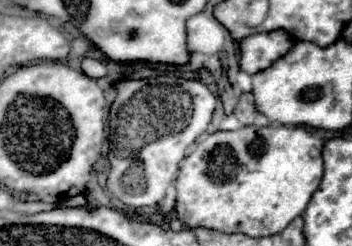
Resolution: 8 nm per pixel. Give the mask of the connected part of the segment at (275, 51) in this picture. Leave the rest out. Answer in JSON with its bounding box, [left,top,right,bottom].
[240,30,294,74]

